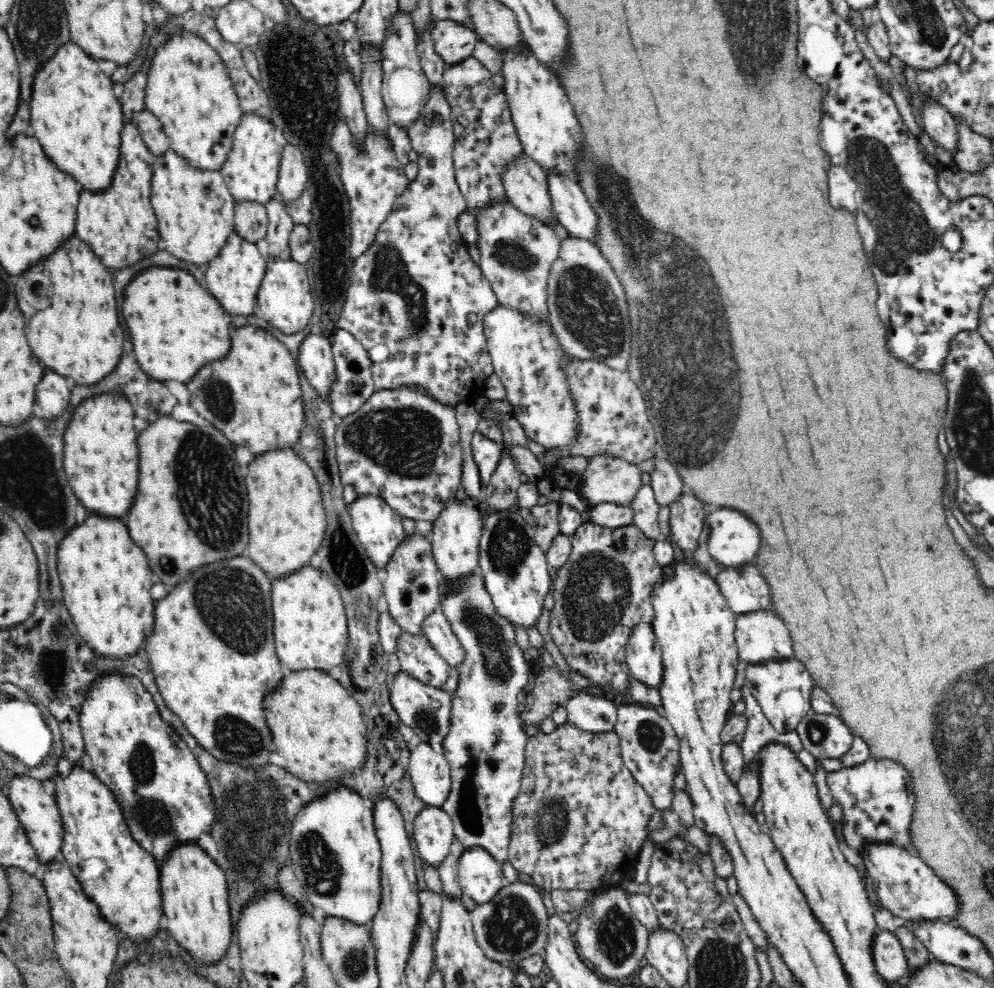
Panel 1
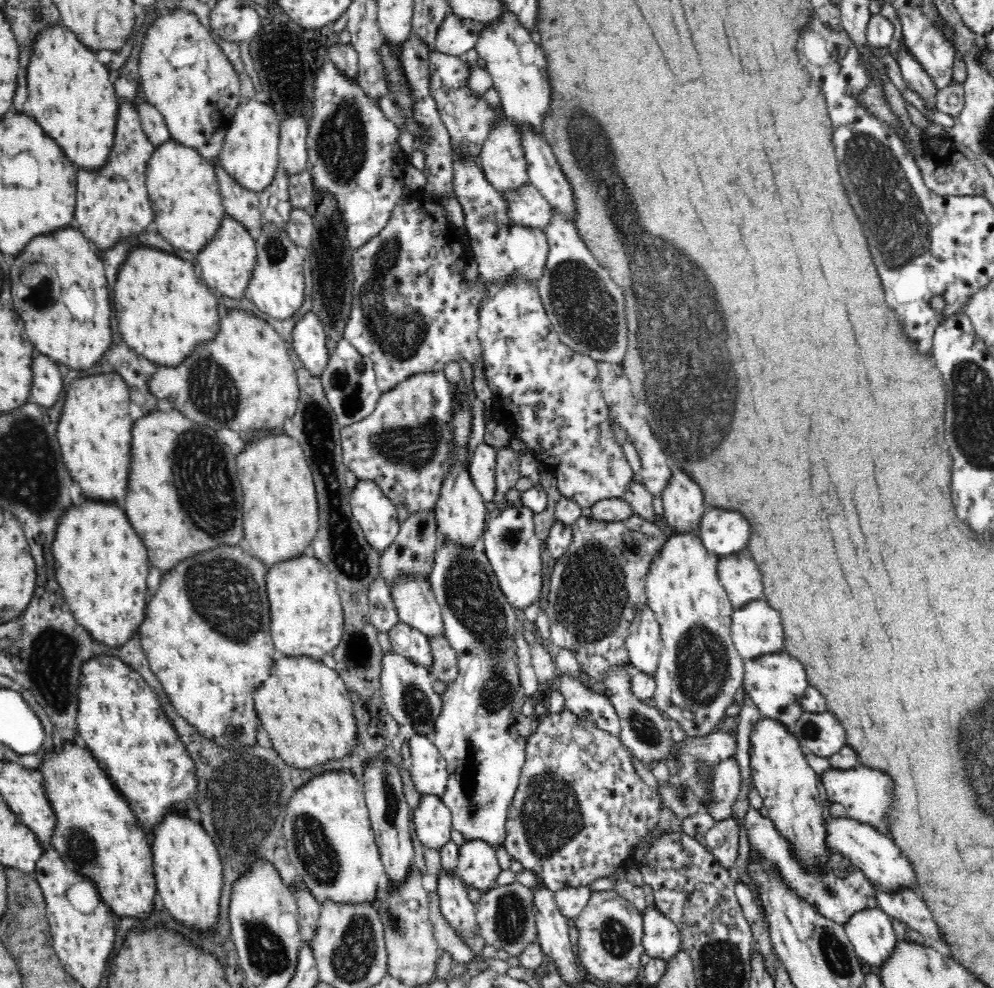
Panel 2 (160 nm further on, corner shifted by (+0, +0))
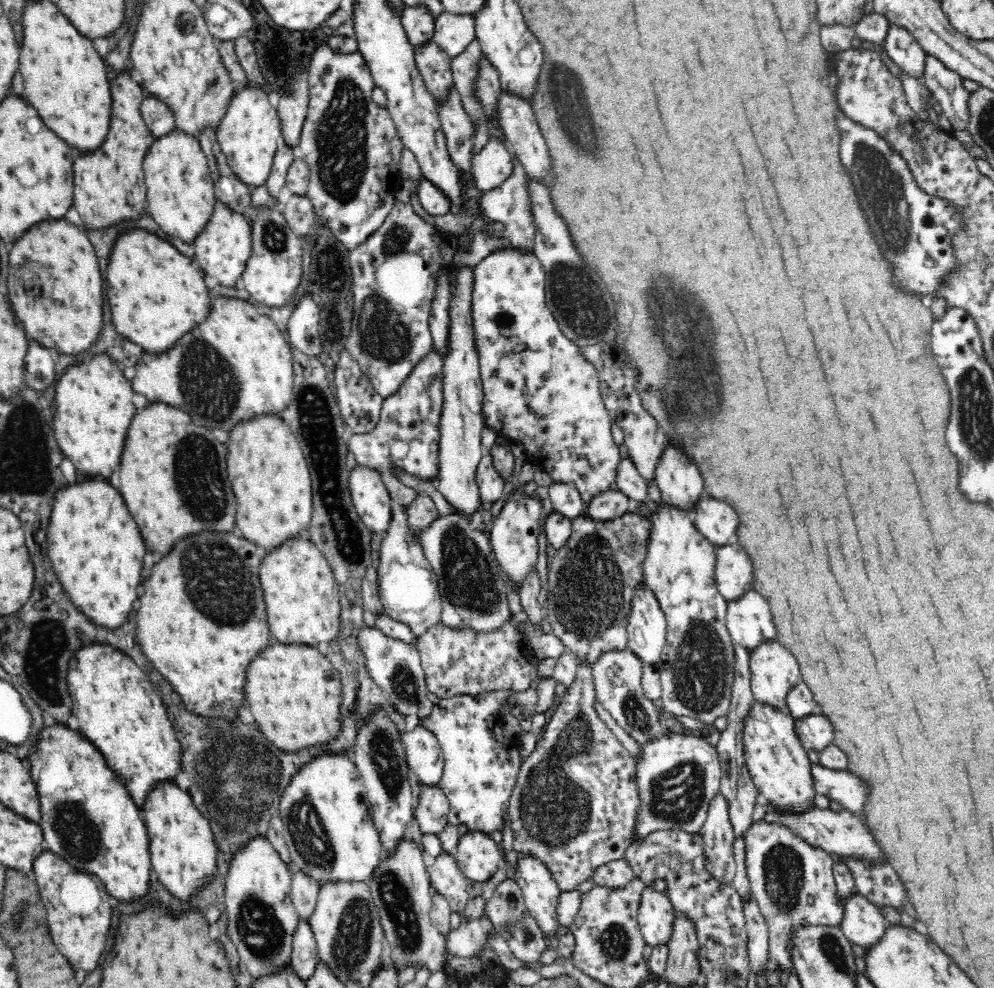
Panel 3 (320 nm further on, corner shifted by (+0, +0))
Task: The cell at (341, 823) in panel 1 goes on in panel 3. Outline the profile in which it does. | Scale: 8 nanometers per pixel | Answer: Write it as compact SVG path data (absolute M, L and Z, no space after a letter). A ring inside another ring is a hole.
M322 754L320 758L309 762L305 768L302 768L302 770L297 772L297 774L293 776L293 779L290 780L288 788L286 788L282 794L282 802L280 802L280 818L282 818L282 822L284 822L284 830L281 830L281 833L285 839L286 848L289 850L292 869L307 874L307 876L314 879L320 887L326 883L366 883L366 880L372 878L374 872L377 871L378 864L381 864L384 854L383 846L380 842L380 835L370 817L370 809L367 790L352 758L347 755Z

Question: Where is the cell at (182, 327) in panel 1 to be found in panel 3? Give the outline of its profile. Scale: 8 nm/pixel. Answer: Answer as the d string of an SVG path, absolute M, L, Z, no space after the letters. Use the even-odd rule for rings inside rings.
M144 230L120 236L112 252L110 272L106 276L106 296L114 326L122 336L148 353L166 352L178 338L205 322L210 314L212 302L207 287L204 288L202 270L190 256L184 256L185 251L180 247L172 248L168 242Z

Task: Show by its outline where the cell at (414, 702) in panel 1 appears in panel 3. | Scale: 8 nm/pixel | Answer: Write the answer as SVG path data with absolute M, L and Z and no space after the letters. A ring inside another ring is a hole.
M367 625L362 627L358 639L366 655L366 667L370 677L383 690L397 714L402 714L403 718L416 716L420 720L428 719L435 705L432 700L428 700L428 685L416 645L390 638L380 629Z

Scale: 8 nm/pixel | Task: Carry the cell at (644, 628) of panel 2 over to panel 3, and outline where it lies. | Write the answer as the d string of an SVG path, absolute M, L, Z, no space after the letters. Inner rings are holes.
M642 584L642 588L637 591L637 596L633 600L627 626L627 648L636 658L643 662L643 665L659 667L662 652L667 644L665 639L667 624L656 597L644 586L645 584Z

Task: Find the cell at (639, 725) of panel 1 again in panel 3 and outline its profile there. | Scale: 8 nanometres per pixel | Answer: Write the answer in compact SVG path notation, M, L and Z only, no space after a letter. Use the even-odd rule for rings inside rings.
M627 649L605 652L592 667L596 701L610 712L616 724L639 745L648 744L666 735L664 728L659 725L661 717L654 707L654 702L643 693L640 683L643 666L643 662Z

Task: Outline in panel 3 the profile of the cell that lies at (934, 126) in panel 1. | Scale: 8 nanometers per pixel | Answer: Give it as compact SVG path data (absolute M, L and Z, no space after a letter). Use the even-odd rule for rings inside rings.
M890 24L888 36L881 47L906 76L917 80L924 77L927 54L905 28Z

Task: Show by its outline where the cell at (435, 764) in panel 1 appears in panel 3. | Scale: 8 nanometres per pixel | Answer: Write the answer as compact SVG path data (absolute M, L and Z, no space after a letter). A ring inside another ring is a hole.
M417 725L401 733L407 766L425 786L439 786L444 764L438 741L425 726Z

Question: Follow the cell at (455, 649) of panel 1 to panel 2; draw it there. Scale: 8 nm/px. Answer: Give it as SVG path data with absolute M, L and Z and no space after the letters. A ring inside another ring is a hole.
M402 579L391 589L400 620L417 628L429 638L445 636L446 627L441 613L441 607L435 600L429 582L421 579Z

